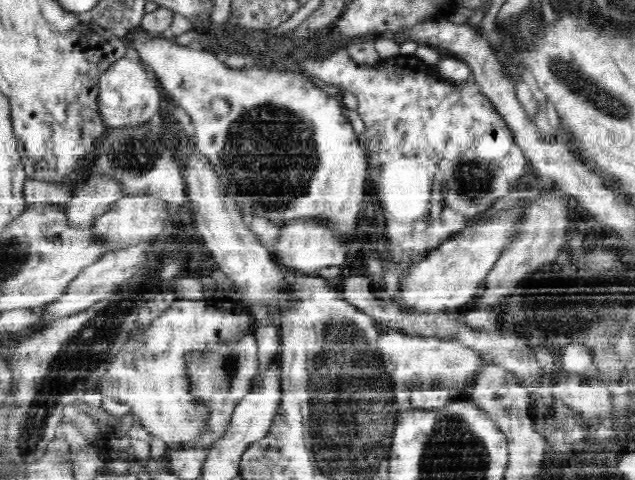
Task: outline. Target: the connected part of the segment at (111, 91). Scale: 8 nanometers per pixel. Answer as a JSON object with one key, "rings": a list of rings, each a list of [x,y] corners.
{"rings":[[[120,57],[110,65],[100,75],[98,88],[97,117],[106,129],[150,120],[154,113],[163,112],[167,100],[164,90],[158,86],[156,79],[148,75],[143,63],[130,57]]]}

